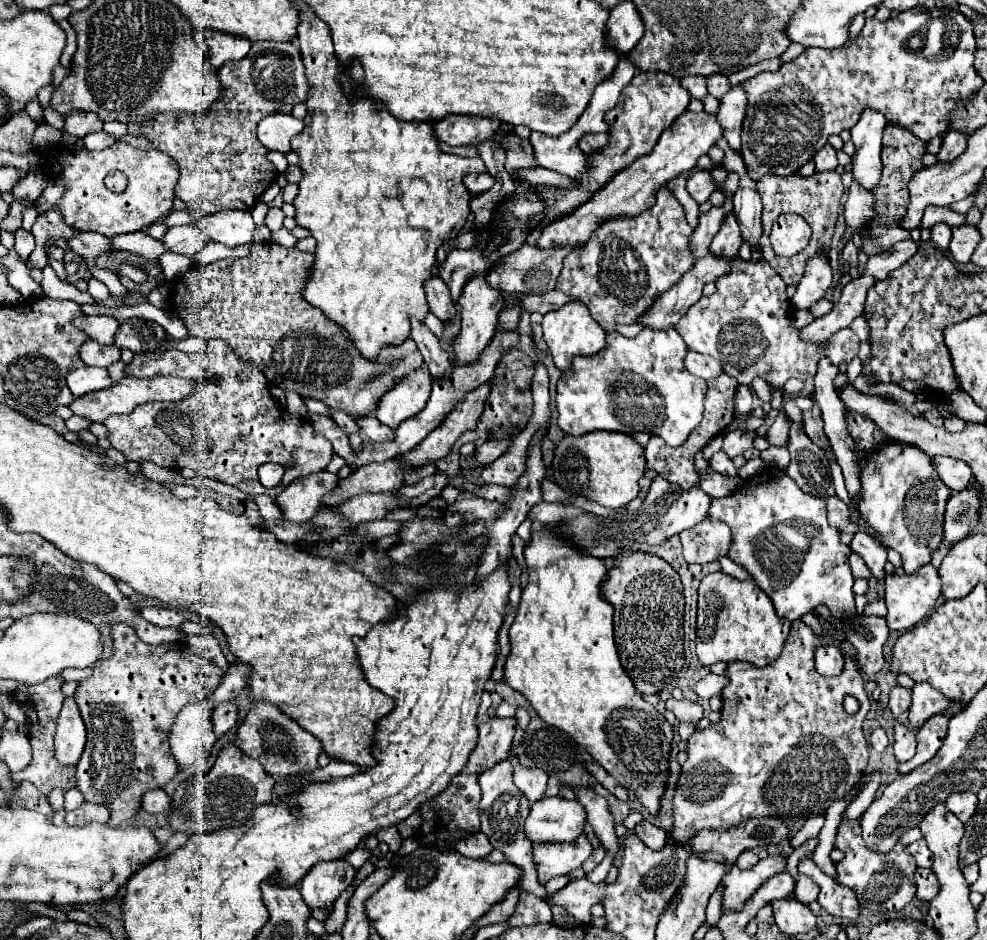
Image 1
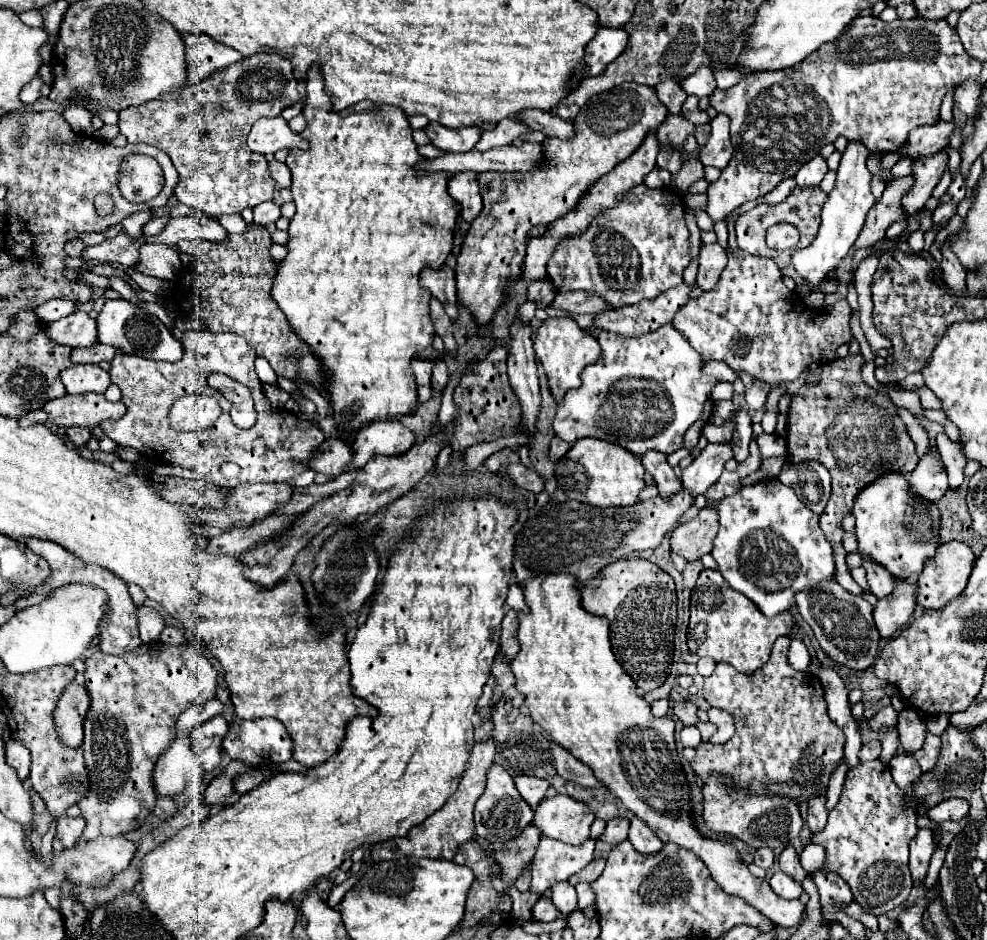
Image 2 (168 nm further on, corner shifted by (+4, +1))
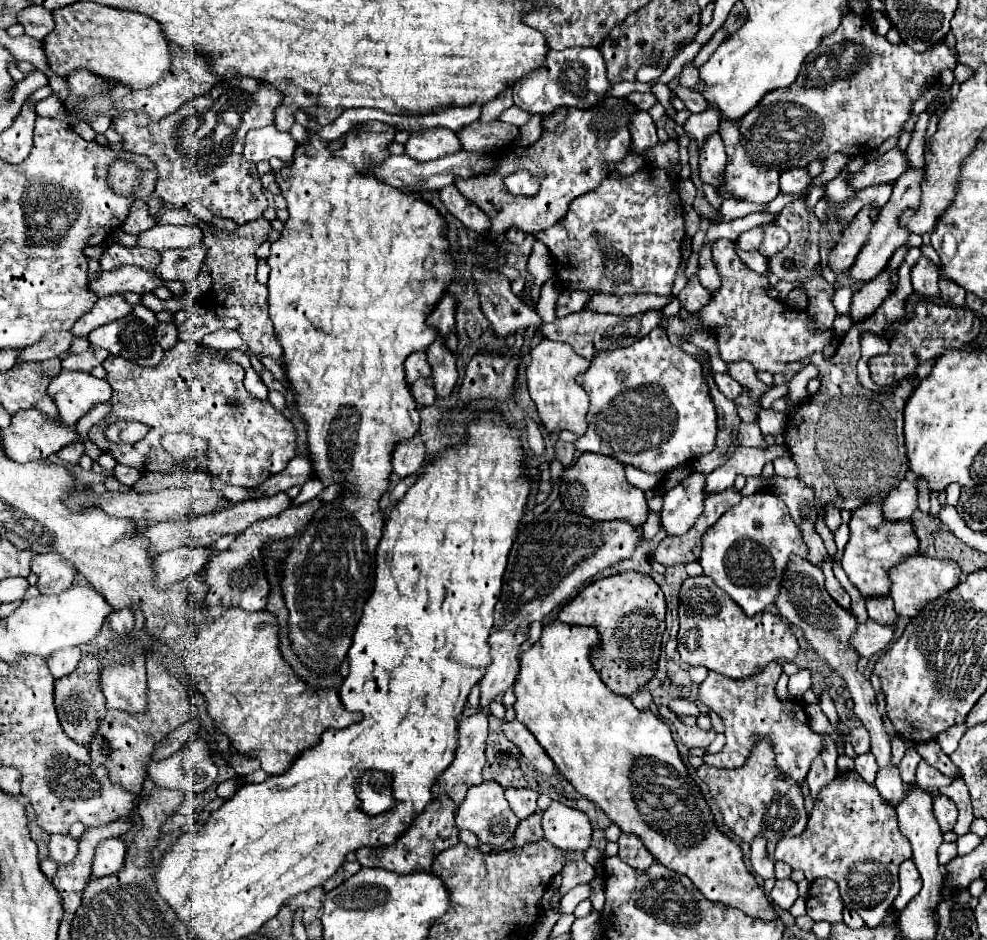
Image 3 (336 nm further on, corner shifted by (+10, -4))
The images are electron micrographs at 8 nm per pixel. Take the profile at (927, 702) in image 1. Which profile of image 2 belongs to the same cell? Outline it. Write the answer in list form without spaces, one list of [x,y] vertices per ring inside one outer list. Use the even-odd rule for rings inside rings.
[[[903,708],[899,712],[899,738],[901,738],[901,746],[905,754],[915,754],[925,740],[925,722],[923,716],[917,710],[907,710]]]

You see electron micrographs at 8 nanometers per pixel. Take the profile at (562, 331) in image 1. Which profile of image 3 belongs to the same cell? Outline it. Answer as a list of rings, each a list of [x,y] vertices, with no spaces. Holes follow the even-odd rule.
[[[543,339],[539,345],[535,345],[529,353],[529,365],[527,365],[527,387],[529,387],[529,395],[537,405],[541,423],[545,425],[545,429],[549,433],[559,433],[563,429],[573,431],[575,435],[585,433],[587,423],[585,423],[585,415],[589,409],[589,397],[587,393],[577,385],[575,377],[579,373],[585,373],[591,365],[591,361],[579,357],[573,347],[569,347],[567,343],[561,341],[549,341]]]

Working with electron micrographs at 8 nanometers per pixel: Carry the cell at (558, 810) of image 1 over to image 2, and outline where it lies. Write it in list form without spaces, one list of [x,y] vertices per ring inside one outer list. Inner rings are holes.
[[[557,794],[553,798],[545,798],[537,806],[533,824],[539,826],[539,830],[549,838],[579,846],[589,840],[593,820],[595,814],[591,808],[573,800],[571,796]]]

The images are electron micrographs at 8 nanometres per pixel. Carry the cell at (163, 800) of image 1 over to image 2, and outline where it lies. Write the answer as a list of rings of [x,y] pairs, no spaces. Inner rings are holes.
[[[159,798],[157,806],[153,810],[153,814],[159,816],[159,818],[163,818],[163,820],[171,818],[175,812],[177,812],[177,808],[175,808],[175,802],[171,798]]]

